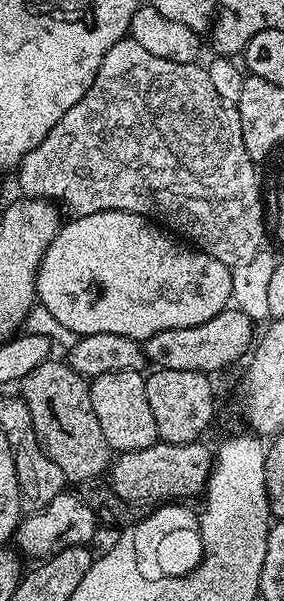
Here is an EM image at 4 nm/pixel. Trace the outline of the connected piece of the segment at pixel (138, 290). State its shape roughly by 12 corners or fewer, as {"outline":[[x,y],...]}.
{"outline":[[128,211],[68,218],[35,274],[78,335],[146,341],[232,302],[227,264]]}

